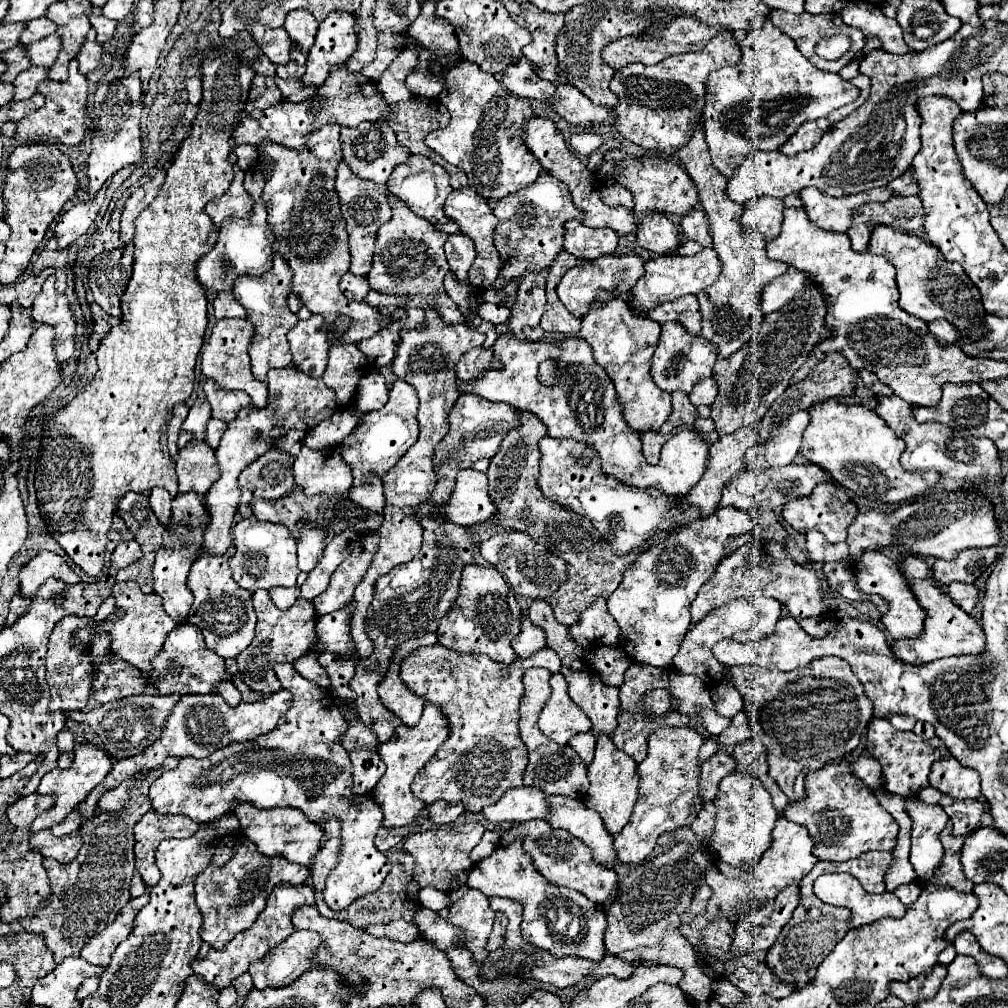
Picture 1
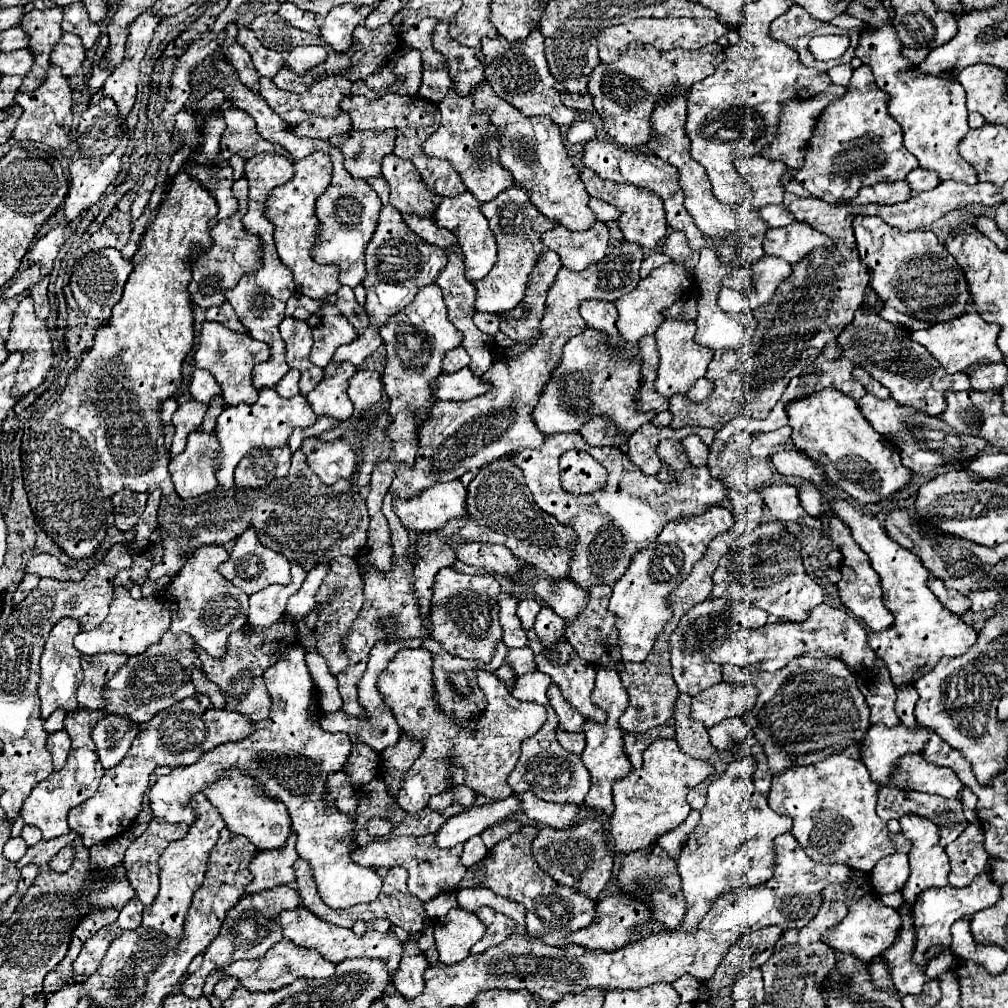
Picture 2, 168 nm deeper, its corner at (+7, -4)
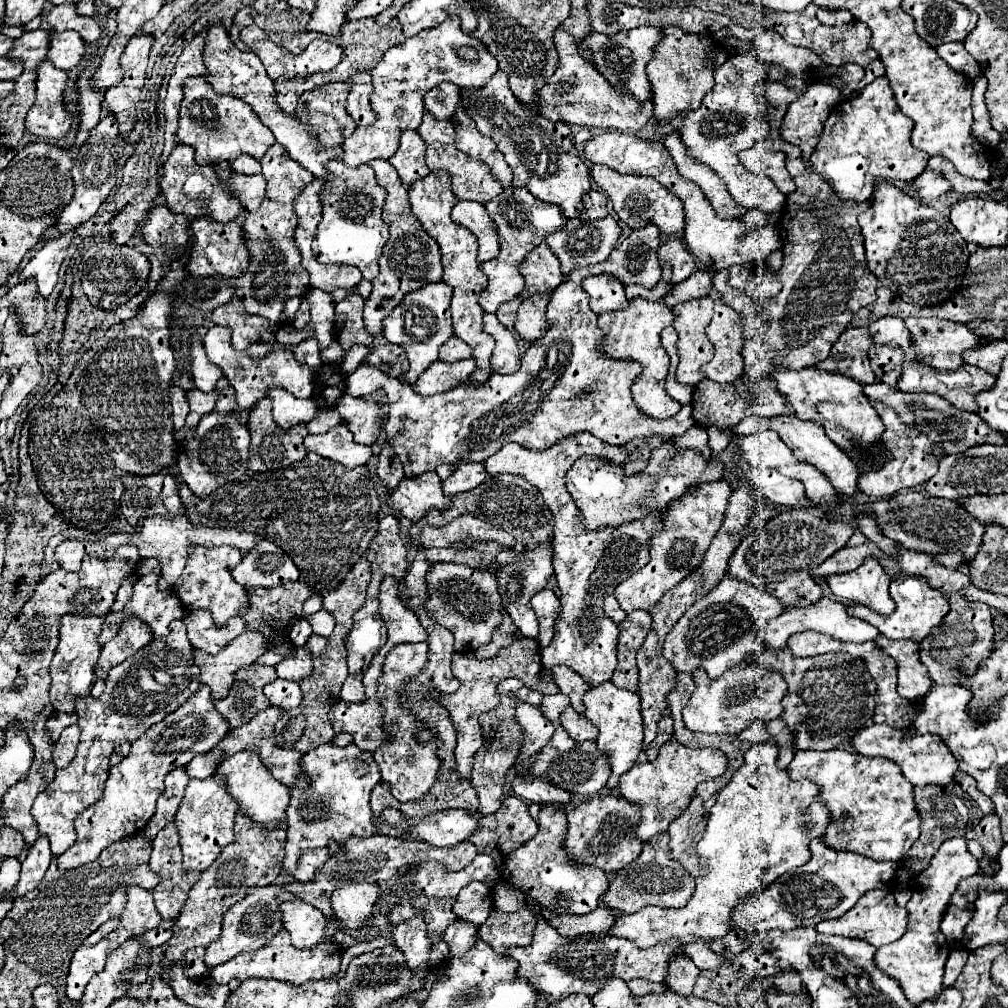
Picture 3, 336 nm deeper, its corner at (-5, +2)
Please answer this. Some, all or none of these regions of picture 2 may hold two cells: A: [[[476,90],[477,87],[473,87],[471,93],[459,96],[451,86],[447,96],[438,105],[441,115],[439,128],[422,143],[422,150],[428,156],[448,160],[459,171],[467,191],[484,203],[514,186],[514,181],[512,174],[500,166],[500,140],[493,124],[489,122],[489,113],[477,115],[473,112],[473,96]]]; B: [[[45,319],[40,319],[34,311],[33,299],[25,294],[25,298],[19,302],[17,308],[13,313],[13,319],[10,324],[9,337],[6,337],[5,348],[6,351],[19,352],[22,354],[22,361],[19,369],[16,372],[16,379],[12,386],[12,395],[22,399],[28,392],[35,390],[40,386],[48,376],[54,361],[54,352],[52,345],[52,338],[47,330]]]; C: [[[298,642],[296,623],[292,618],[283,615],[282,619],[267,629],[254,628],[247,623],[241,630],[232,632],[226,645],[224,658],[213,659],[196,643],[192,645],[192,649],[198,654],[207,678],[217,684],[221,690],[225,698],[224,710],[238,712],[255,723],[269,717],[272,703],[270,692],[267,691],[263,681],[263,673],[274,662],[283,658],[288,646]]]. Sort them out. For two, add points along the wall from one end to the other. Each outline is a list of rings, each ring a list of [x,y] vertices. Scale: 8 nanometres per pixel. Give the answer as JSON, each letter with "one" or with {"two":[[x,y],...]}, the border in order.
{"A":"one","B":"one","C":"one"}

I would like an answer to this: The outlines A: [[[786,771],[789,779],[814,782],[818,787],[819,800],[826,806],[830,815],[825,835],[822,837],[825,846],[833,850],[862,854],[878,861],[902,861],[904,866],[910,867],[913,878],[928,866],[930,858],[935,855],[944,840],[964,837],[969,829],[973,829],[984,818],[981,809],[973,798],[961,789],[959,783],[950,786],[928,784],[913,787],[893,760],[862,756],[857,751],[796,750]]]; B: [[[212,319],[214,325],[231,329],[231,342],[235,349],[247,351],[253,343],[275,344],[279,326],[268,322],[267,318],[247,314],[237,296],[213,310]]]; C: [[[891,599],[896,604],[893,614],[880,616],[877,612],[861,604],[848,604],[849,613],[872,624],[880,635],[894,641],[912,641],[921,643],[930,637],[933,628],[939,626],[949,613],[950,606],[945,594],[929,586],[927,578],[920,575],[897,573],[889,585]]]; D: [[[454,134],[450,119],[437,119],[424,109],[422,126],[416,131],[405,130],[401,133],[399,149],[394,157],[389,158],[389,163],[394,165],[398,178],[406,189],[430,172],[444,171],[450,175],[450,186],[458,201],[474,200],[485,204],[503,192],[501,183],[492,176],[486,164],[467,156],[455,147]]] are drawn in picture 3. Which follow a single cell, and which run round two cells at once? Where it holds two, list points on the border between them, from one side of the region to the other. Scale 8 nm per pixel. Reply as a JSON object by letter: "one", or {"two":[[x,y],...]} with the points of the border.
{"A":{"two":[[914,787],[913,805],[920,819],[919,833],[907,850],[903,860]]},"B":"one","C":"one","D":{"two":[[416,130],[425,144],[424,161],[430,171]]}}

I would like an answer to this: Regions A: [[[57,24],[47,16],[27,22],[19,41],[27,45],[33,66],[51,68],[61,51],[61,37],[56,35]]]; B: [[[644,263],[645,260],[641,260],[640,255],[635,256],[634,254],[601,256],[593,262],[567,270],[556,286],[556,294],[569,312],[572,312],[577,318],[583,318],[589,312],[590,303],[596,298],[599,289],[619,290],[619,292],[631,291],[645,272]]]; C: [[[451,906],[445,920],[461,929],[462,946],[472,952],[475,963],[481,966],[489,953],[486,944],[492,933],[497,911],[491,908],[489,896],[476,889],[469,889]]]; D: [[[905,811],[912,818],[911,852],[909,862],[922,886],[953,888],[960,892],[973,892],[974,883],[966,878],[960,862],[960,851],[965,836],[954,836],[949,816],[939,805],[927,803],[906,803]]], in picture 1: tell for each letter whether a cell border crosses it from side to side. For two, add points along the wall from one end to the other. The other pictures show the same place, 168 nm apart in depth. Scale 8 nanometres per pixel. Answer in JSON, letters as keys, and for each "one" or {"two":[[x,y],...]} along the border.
{"A":{"two":[[54,33],[32,41],[27,45]]},"B":"one","C":"one","D":{"two":[[949,821],[938,834],[939,842],[943,849],[942,858],[935,870],[922,882]]}}

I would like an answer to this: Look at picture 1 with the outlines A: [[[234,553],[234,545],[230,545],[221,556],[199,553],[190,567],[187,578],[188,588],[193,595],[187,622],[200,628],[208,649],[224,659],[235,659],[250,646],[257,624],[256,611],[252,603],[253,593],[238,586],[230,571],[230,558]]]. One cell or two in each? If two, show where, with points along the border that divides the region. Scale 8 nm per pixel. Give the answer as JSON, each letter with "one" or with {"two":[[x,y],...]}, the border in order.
{"A":"one"}

